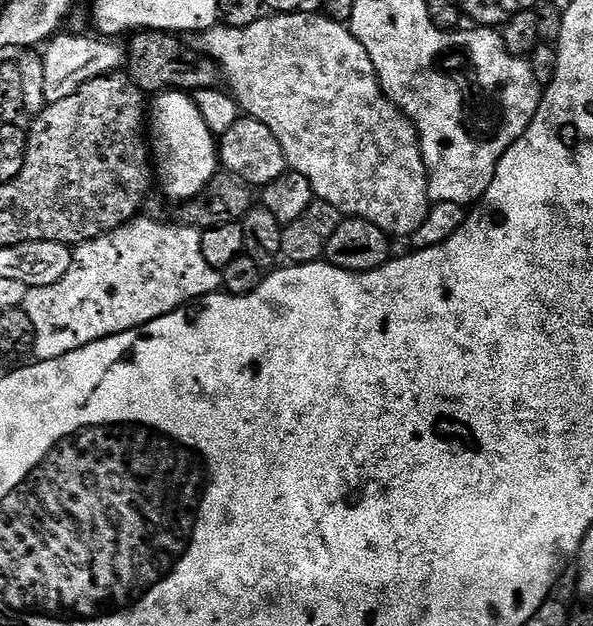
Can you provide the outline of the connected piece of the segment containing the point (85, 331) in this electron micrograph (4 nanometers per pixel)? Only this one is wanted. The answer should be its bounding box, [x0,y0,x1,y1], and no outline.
[22,217,222,360]

